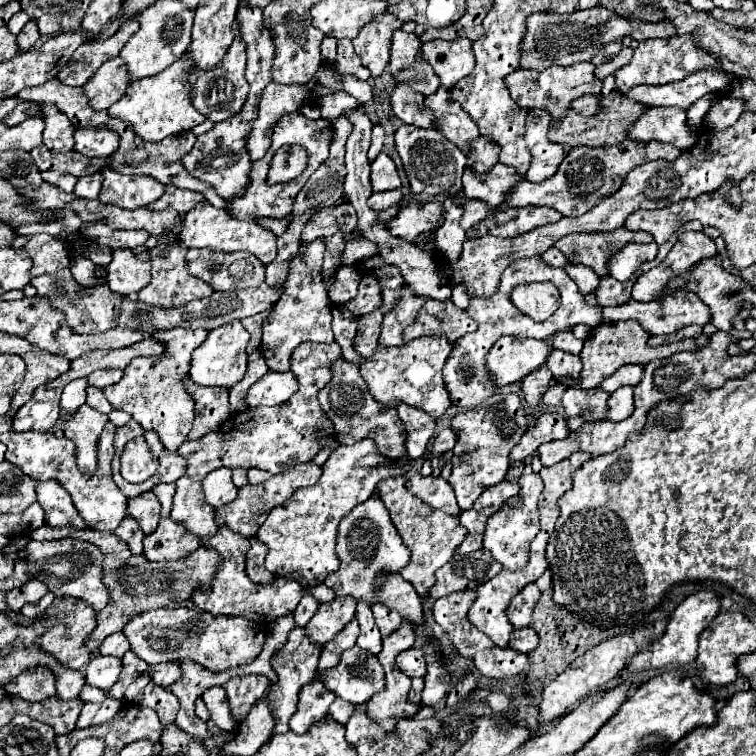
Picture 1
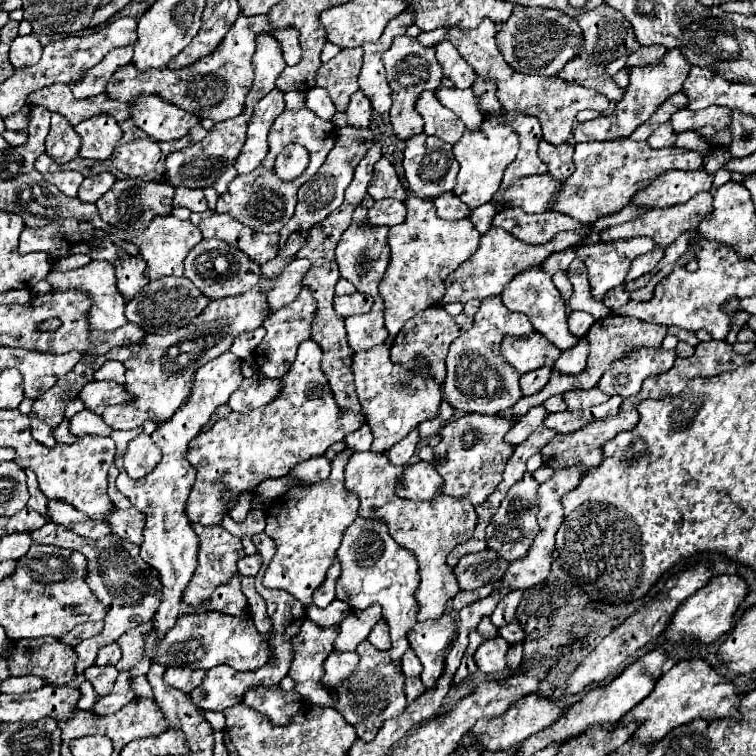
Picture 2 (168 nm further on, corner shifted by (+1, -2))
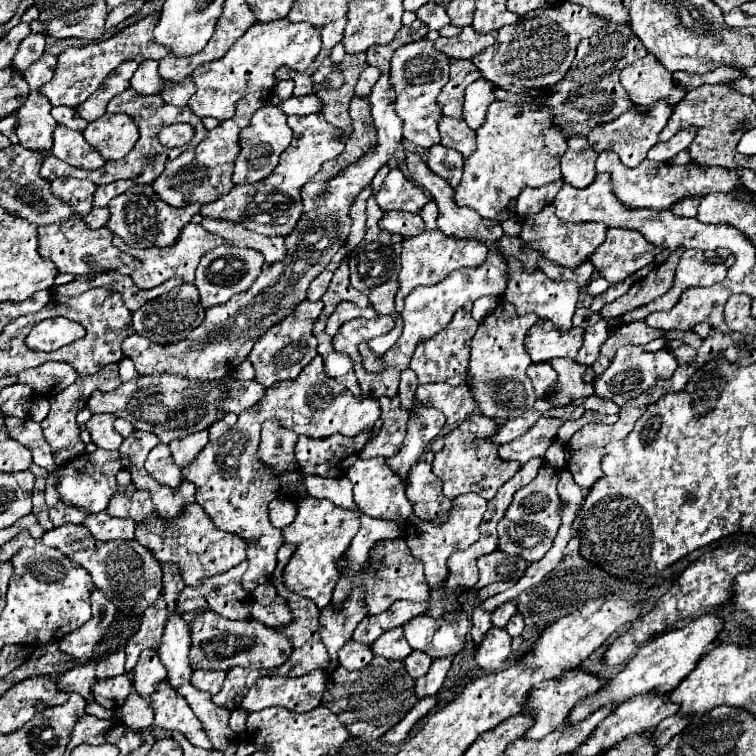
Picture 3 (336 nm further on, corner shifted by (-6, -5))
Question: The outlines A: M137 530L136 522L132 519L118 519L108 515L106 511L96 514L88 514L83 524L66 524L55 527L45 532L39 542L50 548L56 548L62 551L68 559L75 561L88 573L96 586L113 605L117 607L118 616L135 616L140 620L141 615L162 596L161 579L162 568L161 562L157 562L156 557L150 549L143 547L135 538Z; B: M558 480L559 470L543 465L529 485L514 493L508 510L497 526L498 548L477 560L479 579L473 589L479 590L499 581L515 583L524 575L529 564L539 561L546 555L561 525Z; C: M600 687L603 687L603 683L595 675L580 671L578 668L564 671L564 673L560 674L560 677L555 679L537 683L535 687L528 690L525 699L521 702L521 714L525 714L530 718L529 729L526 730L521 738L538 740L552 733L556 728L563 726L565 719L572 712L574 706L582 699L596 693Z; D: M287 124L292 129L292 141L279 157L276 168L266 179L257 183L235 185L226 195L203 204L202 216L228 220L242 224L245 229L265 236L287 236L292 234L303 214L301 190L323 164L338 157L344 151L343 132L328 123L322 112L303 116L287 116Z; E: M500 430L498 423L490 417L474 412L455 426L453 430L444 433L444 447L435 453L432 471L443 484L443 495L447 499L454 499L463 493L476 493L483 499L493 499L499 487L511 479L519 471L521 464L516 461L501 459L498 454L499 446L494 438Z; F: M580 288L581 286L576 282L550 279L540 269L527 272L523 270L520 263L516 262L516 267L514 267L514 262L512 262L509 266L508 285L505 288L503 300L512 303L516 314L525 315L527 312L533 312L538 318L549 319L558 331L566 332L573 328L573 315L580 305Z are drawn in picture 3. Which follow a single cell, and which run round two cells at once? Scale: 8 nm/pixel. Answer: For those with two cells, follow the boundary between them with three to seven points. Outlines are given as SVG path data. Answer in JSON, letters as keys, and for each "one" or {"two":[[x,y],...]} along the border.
{"A":{"two":[[83,523],[87,530],[98,540],[134,538]]},"B":{"two":[[497,548],[510,554],[517,554],[528,564]]},"C":"one","D":"one","E":"one","F":"one"}

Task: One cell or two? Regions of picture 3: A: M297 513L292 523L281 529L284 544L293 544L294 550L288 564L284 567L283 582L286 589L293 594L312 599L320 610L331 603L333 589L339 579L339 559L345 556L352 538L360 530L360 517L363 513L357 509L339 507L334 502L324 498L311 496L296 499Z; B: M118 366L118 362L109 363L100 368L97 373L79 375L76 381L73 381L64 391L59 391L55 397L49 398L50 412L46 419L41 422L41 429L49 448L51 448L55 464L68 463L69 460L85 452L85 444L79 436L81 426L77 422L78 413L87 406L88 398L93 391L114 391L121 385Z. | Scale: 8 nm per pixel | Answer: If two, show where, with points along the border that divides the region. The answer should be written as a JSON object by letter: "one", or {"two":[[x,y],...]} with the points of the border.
{"A":"one","B":"one"}

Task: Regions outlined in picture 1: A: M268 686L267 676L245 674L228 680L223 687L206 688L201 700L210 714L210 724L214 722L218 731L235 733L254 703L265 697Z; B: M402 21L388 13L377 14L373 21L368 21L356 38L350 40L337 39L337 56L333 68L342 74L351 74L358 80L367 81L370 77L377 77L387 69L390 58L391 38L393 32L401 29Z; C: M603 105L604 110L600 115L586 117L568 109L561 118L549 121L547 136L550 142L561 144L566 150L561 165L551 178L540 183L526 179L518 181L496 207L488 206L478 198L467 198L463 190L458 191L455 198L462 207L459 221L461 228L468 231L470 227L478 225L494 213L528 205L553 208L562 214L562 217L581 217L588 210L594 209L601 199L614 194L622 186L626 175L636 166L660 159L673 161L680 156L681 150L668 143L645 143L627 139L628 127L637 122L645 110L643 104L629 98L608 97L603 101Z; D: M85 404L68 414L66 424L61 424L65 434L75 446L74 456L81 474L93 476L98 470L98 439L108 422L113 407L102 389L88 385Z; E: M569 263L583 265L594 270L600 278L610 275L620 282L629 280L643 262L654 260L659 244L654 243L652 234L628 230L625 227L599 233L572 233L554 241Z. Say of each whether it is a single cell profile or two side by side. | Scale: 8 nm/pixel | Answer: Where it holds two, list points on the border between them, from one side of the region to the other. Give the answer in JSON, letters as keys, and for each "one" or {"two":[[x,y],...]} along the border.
{"A":{"two":[[223,687],[231,717],[238,725]]},"B":{"two":[[351,40],[355,53],[371,76]]},"C":{"two":[[627,139],[613,145],[597,147],[579,145],[566,150]]},"D":{"two":[[85,404],[96,409],[107,415]]},"E":{"two":[[653,242],[627,241],[624,243],[605,262],[608,274]]}}

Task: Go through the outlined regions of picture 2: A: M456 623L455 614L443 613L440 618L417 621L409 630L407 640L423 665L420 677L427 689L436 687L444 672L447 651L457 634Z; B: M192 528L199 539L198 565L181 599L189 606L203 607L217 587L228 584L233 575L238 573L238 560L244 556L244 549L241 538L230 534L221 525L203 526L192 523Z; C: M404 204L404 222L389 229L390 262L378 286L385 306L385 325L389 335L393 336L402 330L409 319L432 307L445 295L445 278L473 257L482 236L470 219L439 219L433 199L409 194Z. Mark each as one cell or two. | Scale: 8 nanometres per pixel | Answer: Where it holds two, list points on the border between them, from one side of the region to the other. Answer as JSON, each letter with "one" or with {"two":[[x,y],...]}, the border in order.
{"A":"one","B":"one","C":"one"}

